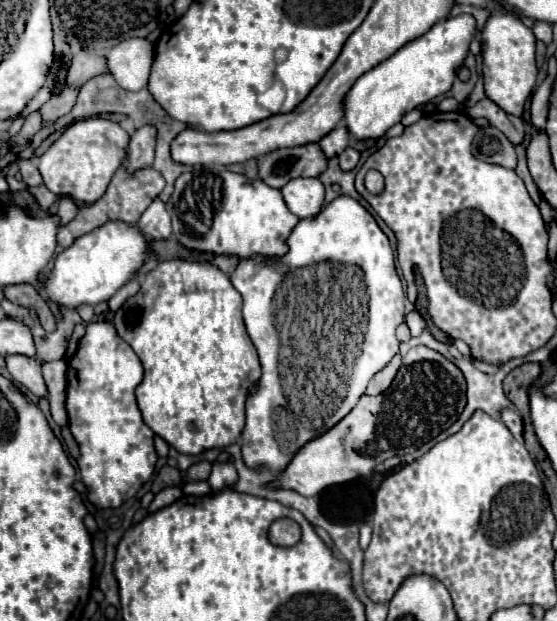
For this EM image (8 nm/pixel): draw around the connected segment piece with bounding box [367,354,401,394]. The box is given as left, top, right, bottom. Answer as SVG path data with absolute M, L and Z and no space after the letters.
M397 354L381 372L377 372L377 374L371 378L371 382L369 382L369 386L367 386L367 394L381 394L381 392L385 392L385 390L389 388L389 384L393 382L399 366L401 366L401 356Z

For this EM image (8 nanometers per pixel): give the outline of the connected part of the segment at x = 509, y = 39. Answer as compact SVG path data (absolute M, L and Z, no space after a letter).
M491 14L481 32L481 54L483 54L483 80L485 94L507 114L521 116L525 100L537 82L535 64L535 36L533 32L515 16Z

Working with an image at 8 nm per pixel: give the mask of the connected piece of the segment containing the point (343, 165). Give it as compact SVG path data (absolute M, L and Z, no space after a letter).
M347 148L347 150L339 156L339 168L341 168L343 172L353 170L353 168L357 166L357 162L359 162L359 152L353 150L353 148Z

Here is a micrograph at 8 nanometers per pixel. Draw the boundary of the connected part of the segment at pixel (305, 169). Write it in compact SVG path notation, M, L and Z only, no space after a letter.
M317 144L277 148L257 158L257 178L277 190L293 178L319 176L325 168L327 160Z

